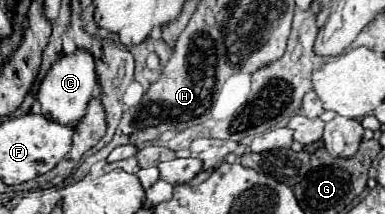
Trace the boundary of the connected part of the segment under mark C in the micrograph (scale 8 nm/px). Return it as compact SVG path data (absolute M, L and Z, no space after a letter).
M77 50L75 54L61 56L41 80L37 92L37 100L41 102L41 112L59 124L77 124L87 112L87 104L97 84L99 82L95 74L95 58L91 56L91 52Z

